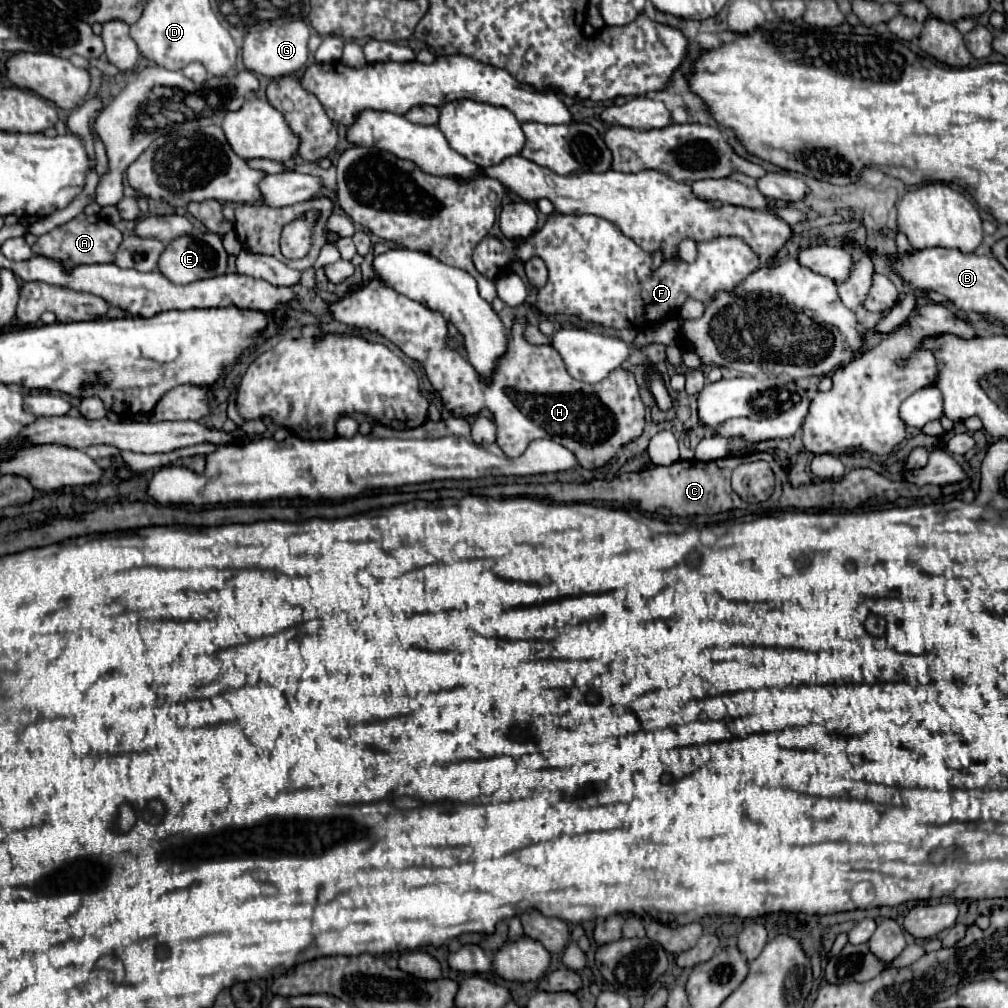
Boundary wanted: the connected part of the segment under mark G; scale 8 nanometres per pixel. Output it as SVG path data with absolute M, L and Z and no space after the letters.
M293 20L289 24L283 26L269 26L263 32L255 32L255 34L247 34L245 42L243 42L243 62L245 68L269 78L281 78L281 76L289 76L297 70L301 70L307 64L309 58L309 42L311 30L303 20Z

